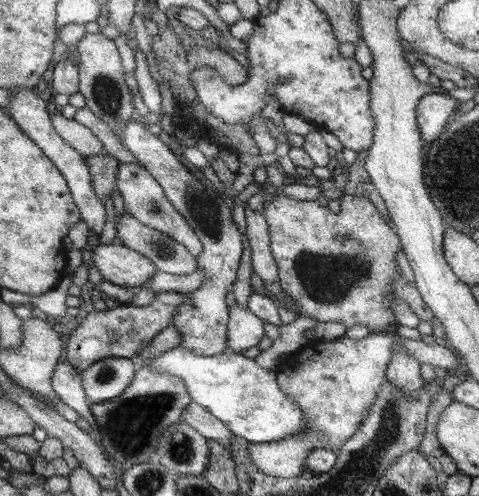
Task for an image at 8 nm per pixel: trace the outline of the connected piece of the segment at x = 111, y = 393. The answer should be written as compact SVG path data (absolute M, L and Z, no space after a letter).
M108 357L94 361L82 371L82 384L90 403L120 397L135 380L138 362L129 358Z

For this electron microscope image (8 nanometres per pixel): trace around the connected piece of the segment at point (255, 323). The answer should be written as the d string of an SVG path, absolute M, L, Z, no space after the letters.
M234 304L230 308L230 328L228 335L230 342L227 352L240 354L243 350L258 346L266 334L265 322L258 318L250 309L241 304Z

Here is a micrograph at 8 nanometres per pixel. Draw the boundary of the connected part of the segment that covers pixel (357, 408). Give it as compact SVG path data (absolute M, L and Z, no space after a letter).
M388 330L369 332L366 338L360 340L352 340L345 335L331 341L314 340L284 360L276 370L280 389L300 405L305 422L309 424L300 437L250 444L248 452L258 470L275 478L298 477L306 464L307 454L311 454L312 450L325 448L337 451L350 441L371 412L372 405L379 400L379 392L387 380L388 365L396 354L396 347L414 355L420 364L440 366L451 374L460 371L460 354L456 350L442 344L431 345L420 339L404 338Z

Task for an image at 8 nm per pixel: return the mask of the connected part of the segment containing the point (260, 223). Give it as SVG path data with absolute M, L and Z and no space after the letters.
M248 205L245 208L245 216L253 270L264 282L276 282L279 270L271 251L270 230L266 218L262 212L252 210Z

